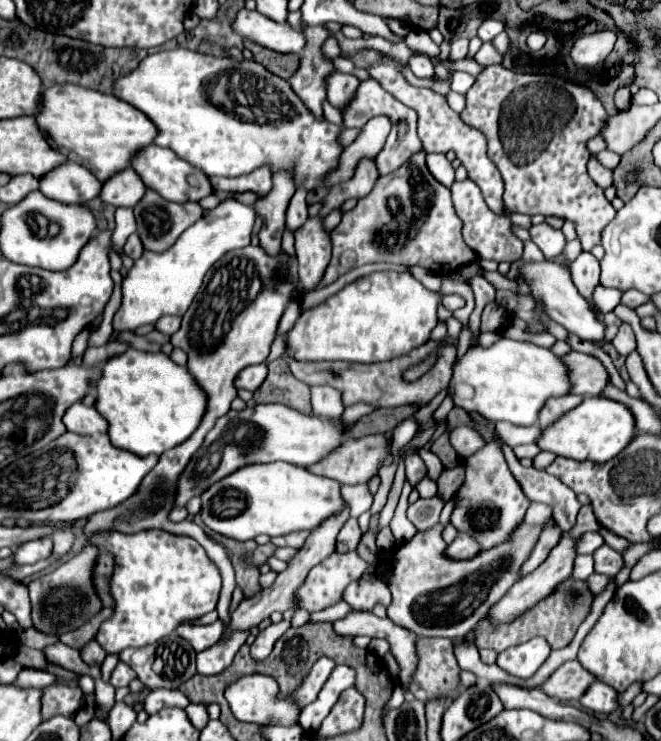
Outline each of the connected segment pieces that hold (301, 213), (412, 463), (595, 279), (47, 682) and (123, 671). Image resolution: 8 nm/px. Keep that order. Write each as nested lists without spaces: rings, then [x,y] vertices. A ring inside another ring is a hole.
[[[295,192],[295,196],[291,198],[291,204],[287,208],[287,222],[285,228],[295,232],[299,230],[307,220],[307,204],[305,204],[305,192]]]
[[[413,452],[405,456],[405,472],[407,472],[407,480],[415,486],[421,478],[425,478],[425,464],[423,460]]]
[[[581,252],[577,256],[577,260],[569,266],[569,270],[571,270],[571,278],[573,278],[573,284],[577,286],[579,294],[589,302],[591,308],[595,308],[593,290],[599,284],[599,262],[597,262],[597,258],[589,252]]]
[[[25,668],[21,672],[21,676],[17,678],[17,684],[33,686],[33,688],[47,688],[47,686],[53,686],[53,684],[59,684],[59,682],[63,682],[63,678],[57,678],[55,674],[35,670],[35,668]]]
[[[117,662],[115,670],[111,672],[111,680],[109,684],[115,686],[115,688],[123,688],[123,686],[129,686],[129,682],[135,678],[135,672],[125,664],[125,662]]]

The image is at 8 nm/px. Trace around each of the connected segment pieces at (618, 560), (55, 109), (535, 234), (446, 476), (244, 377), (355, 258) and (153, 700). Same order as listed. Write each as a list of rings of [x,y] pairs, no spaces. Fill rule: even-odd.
[[[603,544],[599,550],[595,550],[593,558],[595,558],[595,572],[599,572],[599,574],[617,576],[617,572],[625,566],[623,556],[619,552],[615,552],[613,548],[609,548],[607,544]]]
[[[55,84],[43,90],[35,120],[51,148],[61,152],[67,160],[87,168],[101,182],[127,168],[131,154],[151,144],[153,136],[157,136],[153,122],[131,104],[113,94],[103,94],[77,84]]]
[[[545,222],[537,224],[537,226],[531,226],[529,228],[529,236],[531,236],[531,242],[535,242],[539,246],[539,250],[545,256],[545,260],[557,258],[561,254],[563,246],[565,246],[563,232],[561,230],[553,230]]]
[[[461,463],[461,466],[453,468],[453,470],[443,470],[443,474],[439,476],[437,480],[437,486],[439,486],[439,496],[443,502],[447,502],[457,490],[459,486],[463,484],[465,477],[465,464]]]
[[[255,364],[255,366],[249,366],[239,372],[235,386],[247,388],[247,390],[257,390],[265,378],[267,378],[267,364]]]
[[[419,152],[417,156],[413,156],[413,160],[409,160],[409,164],[405,164],[403,168],[393,172],[393,176],[381,176],[377,180],[373,192],[367,198],[361,198],[353,210],[343,214],[341,222],[331,230],[331,250],[333,250],[331,264],[329,264],[319,286],[331,284],[339,276],[349,272],[351,268],[357,268],[357,266],[363,266],[369,262],[393,262],[393,264],[405,264],[405,266],[423,266],[437,274],[445,274],[445,272],[455,272],[459,266],[471,264],[477,258],[475,252],[469,250],[467,244],[463,242],[461,220],[455,214],[449,188],[445,188],[443,184],[437,184],[437,180],[433,180],[433,176],[429,176],[429,170],[425,168],[425,152]],[[391,196],[395,196],[401,202],[401,210],[399,210],[397,218],[393,218],[387,208],[387,200]]]
[[[159,688],[159,690],[153,690],[147,700],[145,700],[145,710],[147,714],[153,714],[153,712],[159,712],[161,708],[165,706],[179,706],[179,708],[185,708],[189,704],[187,696],[181,694],[179,690],[167,690],[167,688]]]

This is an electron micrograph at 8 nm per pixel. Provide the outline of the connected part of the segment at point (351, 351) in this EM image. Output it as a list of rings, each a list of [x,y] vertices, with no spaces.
[[[373,272],[351,284],[347,284],[341,292],[325,300],[323,304],[303,312],[295,326],[285,334],[289,356],[295,360],[345,360],[345,362],[381,362],[391,360],[393,356],[401,356],[421,344],[425,344],[437,326],[437,304],[441,296],[437,292],[427,290],[421,282],[417,282],[409,272]]]

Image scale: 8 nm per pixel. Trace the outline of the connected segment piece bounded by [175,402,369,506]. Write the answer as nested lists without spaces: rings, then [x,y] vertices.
[[[365,402],[347,406],[341,420],[305,416],[293,408],[287,408],[285,404],[257,404],[255,408],[245,408],[241,412],[231,410],[217,420],[213,430],[205,436],[203,446],[195,452],[185,472],[179,476],[175,506],[185,506],[193,496],[201,496],[201,492],[205,492],[205,488],[209,488],[213,482],[225,478],[237,468],[243,468],[245,464],[277,460],[295,466],[315,464],[321,460],[321,456],[327,456],[333,452],[333,448],[337,448],[343,438],[341,428],[345,428],[345,424],[353,424],[353,420],[359,420],[367,412]]]

